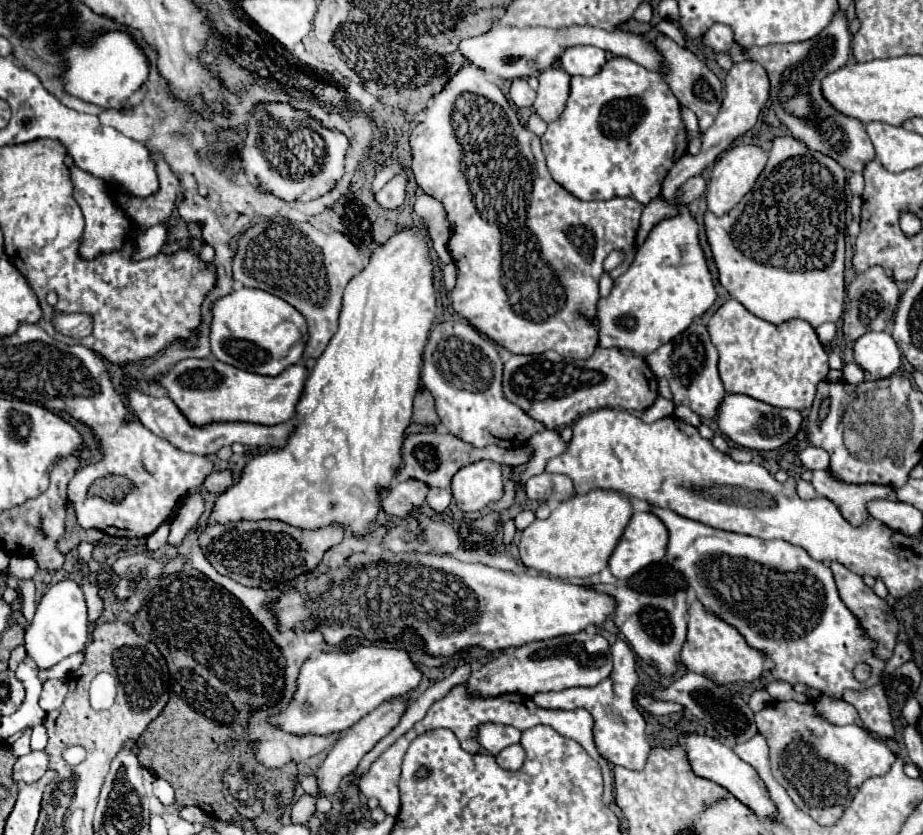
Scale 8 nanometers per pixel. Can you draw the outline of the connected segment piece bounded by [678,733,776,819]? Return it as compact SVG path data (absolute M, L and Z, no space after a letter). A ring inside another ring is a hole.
M682 733L680 739L678 739L678 745L686 751L690 767L698 777L704 777L704 779L714 781L714 783L722 785L724 789L728 789L736 799L740 799L744 805L748 805L758 817L774 819L776 811L774 811L772 799L768 797L766 785L762 783L762 779L758 777L754 767L748 765L746 761L742 761L730 747L726 747L724 743L720 743L714 737L698 735L698 733Z

